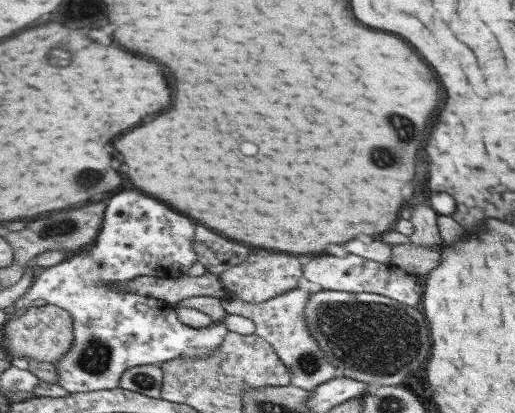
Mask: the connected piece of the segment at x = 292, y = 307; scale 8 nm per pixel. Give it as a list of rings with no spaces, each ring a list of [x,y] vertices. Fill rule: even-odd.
[[[296,287],[261,303],[244,302],[238,297],[225,295],[220,298],[220,304],[226,313],[249,318],[254,323],[254,334],[270,343],[278,358],[290,370],[290,385],[311,393],[318,386],[333,379],[335,369],[305,327],[304,307],[308,297],[309,293]]]

